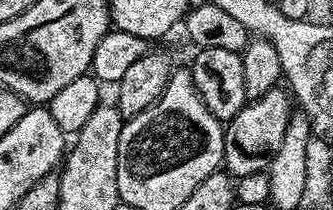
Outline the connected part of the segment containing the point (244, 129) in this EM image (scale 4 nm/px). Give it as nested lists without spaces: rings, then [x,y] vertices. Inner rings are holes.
[[[285,87],[269,88],[264,95],[251,99],[225,125],[226,155],[224,157],[225,171],[239,178],[253,172],[263,171],[264,161],[273,156],[274,151],[284,140],[284,130],[288,130],[288,122],[292,115],[292,96]]]

